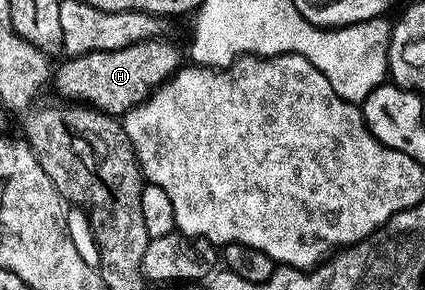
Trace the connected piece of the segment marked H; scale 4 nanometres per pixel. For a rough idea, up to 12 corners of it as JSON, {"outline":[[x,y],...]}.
{"outline":[[155,38],[63,59],[61,99],[121,118],[178,71]]}

